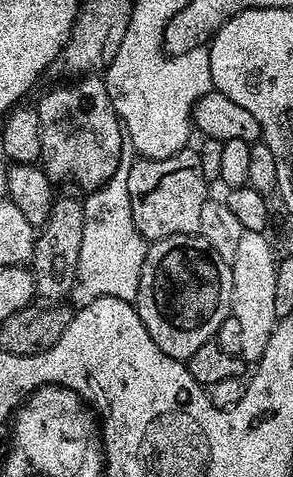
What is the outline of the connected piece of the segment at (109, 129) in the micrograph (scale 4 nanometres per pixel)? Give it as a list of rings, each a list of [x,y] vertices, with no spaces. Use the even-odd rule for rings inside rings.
[[[86,74],[73,81],[71,88],[54,88],[36,104],[40,118],[40,167],[46,171],[51,184],[75,184],[93,190],[104,186],[116,173],[121,158],[121,138],[124,127],[109,101],[108,90],[101,75]]]

